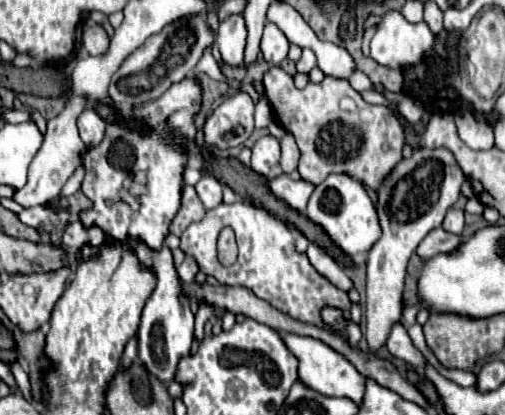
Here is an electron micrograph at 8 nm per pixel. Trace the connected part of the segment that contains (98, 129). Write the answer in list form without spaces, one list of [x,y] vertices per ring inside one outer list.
[[[88,106],[88,108],[78,116],[80,138],[82,138],[82,142],[84,142],[88,148],[102,142],[102,138],[104,138],[104,128],[106,128],[106,122],[100,118],[100,114],[96,112],[94,106]]]

